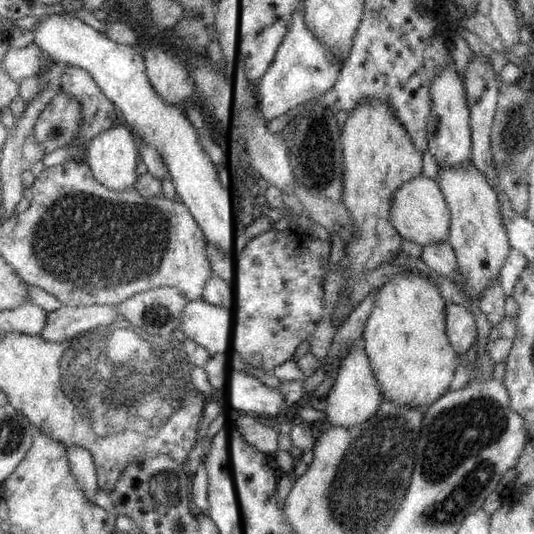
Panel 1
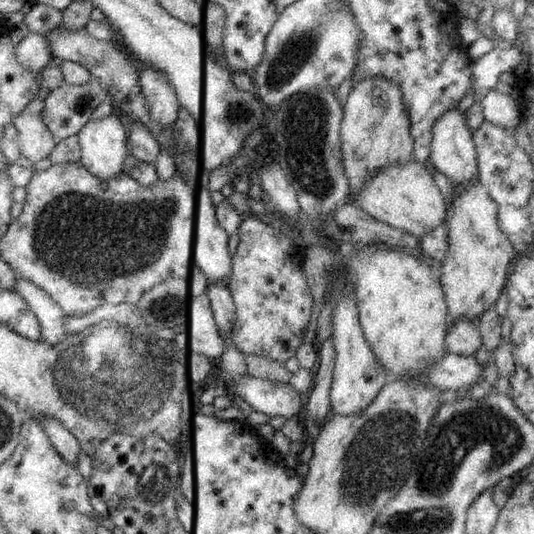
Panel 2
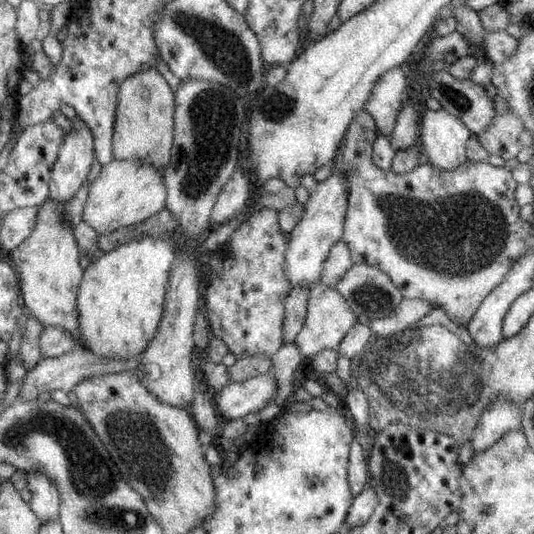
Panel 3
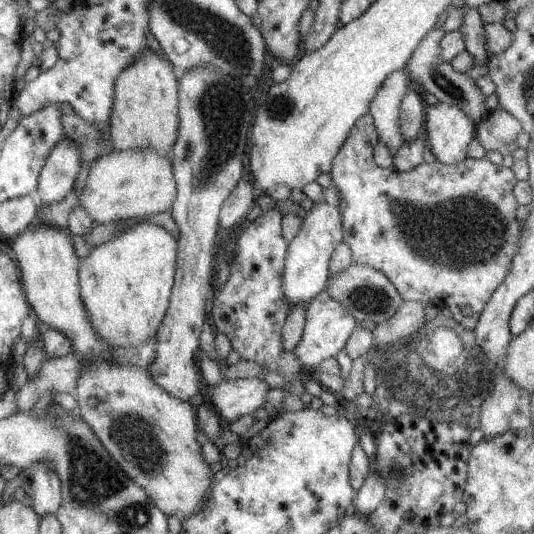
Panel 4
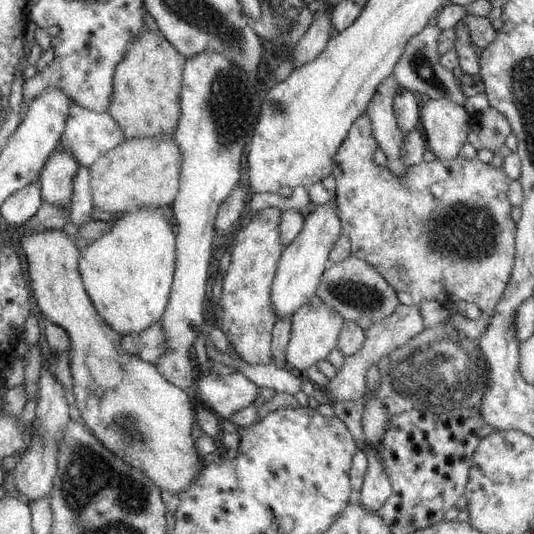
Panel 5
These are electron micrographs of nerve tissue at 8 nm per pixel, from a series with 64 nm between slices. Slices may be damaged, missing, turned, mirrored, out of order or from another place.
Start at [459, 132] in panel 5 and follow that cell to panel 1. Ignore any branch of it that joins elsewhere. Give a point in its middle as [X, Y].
[114, 155]

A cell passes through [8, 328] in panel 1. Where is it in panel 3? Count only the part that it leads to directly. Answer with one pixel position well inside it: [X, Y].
[520, 311]

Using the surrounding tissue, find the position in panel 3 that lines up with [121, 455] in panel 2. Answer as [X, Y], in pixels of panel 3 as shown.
[422, 456]

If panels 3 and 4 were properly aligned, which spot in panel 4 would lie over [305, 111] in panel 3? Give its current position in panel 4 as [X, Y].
[308, 115]

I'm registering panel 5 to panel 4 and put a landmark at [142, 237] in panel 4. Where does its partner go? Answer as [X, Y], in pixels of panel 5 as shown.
[143, 235]

